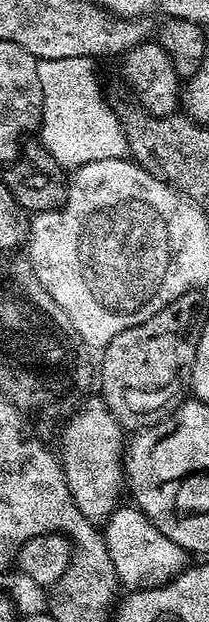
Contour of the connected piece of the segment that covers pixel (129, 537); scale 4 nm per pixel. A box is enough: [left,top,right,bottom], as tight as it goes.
[103,506,191,590]

